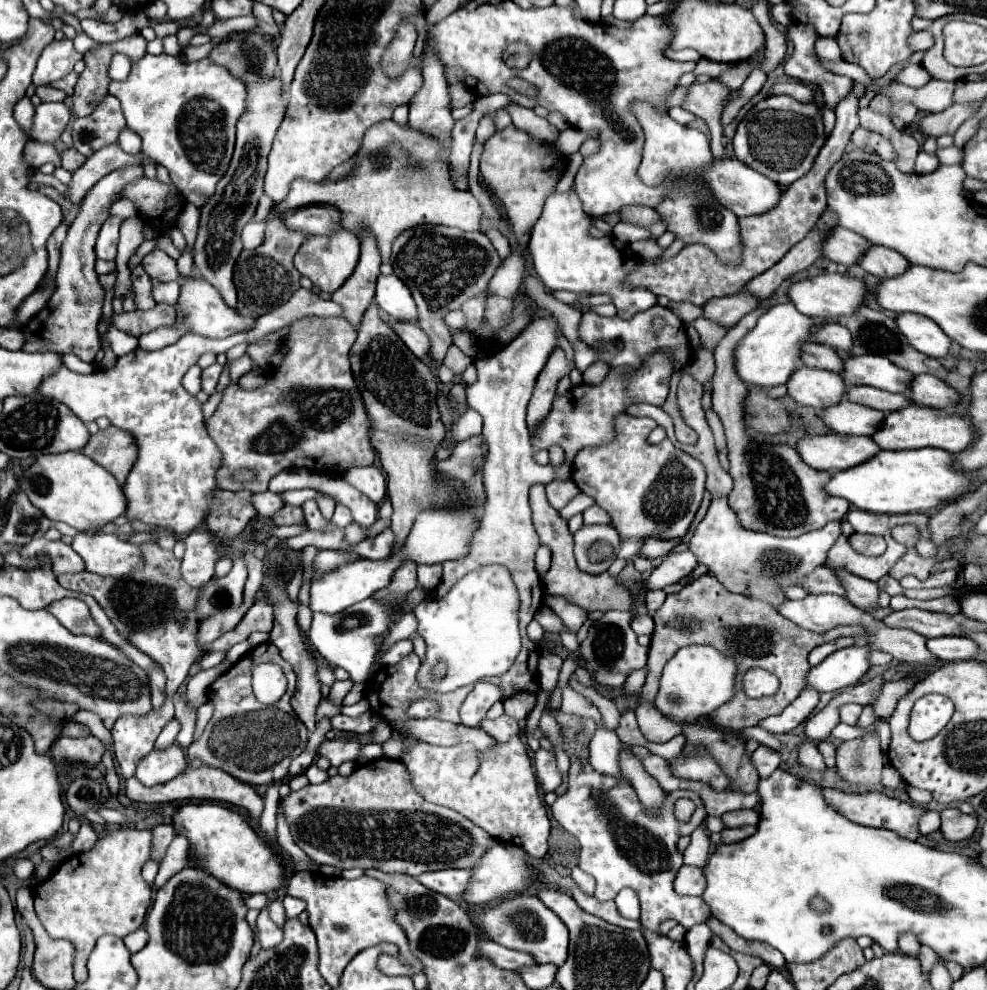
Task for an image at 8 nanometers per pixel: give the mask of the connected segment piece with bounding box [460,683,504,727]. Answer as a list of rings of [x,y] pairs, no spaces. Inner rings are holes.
[[[476,683],[460,707],[460,723],[468,727],[476,727],[478,721],[486,717],[490,705],[494,705],[500,699],[504,699],[502,689],[498,689],[492,683]]]

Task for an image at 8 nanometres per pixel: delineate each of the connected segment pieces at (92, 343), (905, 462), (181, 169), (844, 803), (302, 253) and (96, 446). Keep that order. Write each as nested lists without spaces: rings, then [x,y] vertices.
[[[142,165],[138,167],[122,167],[118,171],[108,173],[102,181],[94,185],[94,189],[82,199],[78,217],[68,229],[68,237],[62,245],[62,259],[58,267],[58,277],[56,277],[56,291],[50,297],[48,305],[34,315],[26,327],[22,327],[26,335],[24,351],[54,351],[54,353],[74,353],[82,361],[92,363],[98,349],[98,321],[102,317],[102,301],[104,301],[104,287],[98,281],[98,275],[94,271],[94,241],[98,237],[98,231],[102,223],[108,219],[110,205],[120,199],[120,193],[126,185],[138,181],[144,175]]]
[[[904,449],[904,451],[880,451],[872,459],[830,473],[830,481],[826,483],[826,493],[834,497],[846,499],[860,511],[870,513],[926,513],[946,499],[954,499],[964,495],[970,487],[970,475],[962,471],[954,471],[950,467],[952,455],[944,449]]]
[[[144,55],[126,81],[110,83],[110,95],[122,103],[126,127],[142,137],[142,153],[170,171],[188,203],[202,207],[228,169],[236,123],[246,109],[246,87],[208,59],[180,63],[172,55]]]
[[[826,789],[824,791],[824,797],[828,799],[828,803],[840,811],[844,817],[848,817],[850,821],[854,823],[862,823],[862,825],[880,825],[884,829],[890,829],[890,831],[896,831],[902,839],[910,839],[910,841],[916,841],[918,837],[918,817],[924,813],[924,809],[918,809],[918,807],[912,807],[910,803],[904,803],[900,799],[892,799],[892,797],[886,797],[882,793],[864,793],[864,795],[850,795],[850,793],[842,793],[842,791],[832,791],[832,789]]]
[[[336,229],[336,231],[328,233],[328,235],[318,235],[318,239],[306,239],[304,245],[300,245],[298,253],[294,255],[294,267],[300,271],[300,275],[308,277],[320,291],[332,293],[354,271],[358,255],[360,255],[358,237],[352,231]]]
[[[112,425],[92,435],[82,451],[98,465],[102,465],[106,471],[110,471],[120,485],[124,485],[126,475],[130,473],[132,465],[138,459],[134,435],[130,435],[128,431],[118,431]]]

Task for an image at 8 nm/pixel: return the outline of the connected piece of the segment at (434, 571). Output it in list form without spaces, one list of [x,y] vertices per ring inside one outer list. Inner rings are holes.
[[[420,565],[418,567],[418,583],[424,589],[438,587],[440,577],[442,577],[442,567],[440,565]]]

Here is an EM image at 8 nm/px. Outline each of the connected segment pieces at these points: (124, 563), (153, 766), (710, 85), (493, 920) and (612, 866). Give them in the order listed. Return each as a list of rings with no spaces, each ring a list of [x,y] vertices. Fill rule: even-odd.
[[[78,533],[72,541],[72,549],[86,563],[86,571],[96,575],[124,577],[142,567],[138,545],[122,541],[116,535]]]
[[[172,745],[164,751],[152,751],[138,765],[138,781],[144,785],[158,785],[174,779],[176,775],[188,769],[184,751],[178,745]]]
[[[706,81],[706,83],[692,83],[686,91],[684,109],[694,113],[696,117],[702,117],[710,127],[710,149],[715,159],[725,157],[725,148],[722,145],[722,125],[720,125],[720,113],[722,113],[722,101],[730,93],[728,87],[722,83]]]
[[[530,893],[508,895],[498,905],[472,915],[472,923],[482,931],[484,939],[490,939],[494,943],[500,943],[500,945],[516,949],[516,951],[526,951],[528,955],[534,955],[534,961],[538,965],[554,963],[558,967],[568,957],[566,925],[536,895],[530,895]]]
[[[574,763],[568,771],[568,791],[556,799],[556,803],[552,805],[552,815],[568,833],[572,833],[580,841],[582,849],[580,849],[580,857],[578,857],[578,867],[596,879],[594,897],[598,901],[612,901],[620,893],[620,889],[624,889],[624,887],[634,889],[638,899],[640,899],[640,907],[642,907],[642,925],[652,929],[652,931],[658,931],[658,925],[666,919],[674,919],[680,925],[684,925],[686,929],[708,921],[710,907],[704,903],[702,897],[684,897],[684,895],[678,895],[674,891],[674,879],[676,879],[678,869],[682,867],[682,853],[678,851],[676,843],[680,837],[690,835],[706,819],[704,805],[694,791],[672,791],[672,793],[668,793],[660,815],[650,817],[644,813],[644,809],[642,809],[642,805],[640,805],[634,789],[630,785],[624,785],[624,783],[616,781],[614,777],[596,773],[590,765],[584,767],[584,765]],[[682,797],[692,799],[696,805],[696,811],[690,817],[690,821],[678,821],[674,815],[674,805]]]

